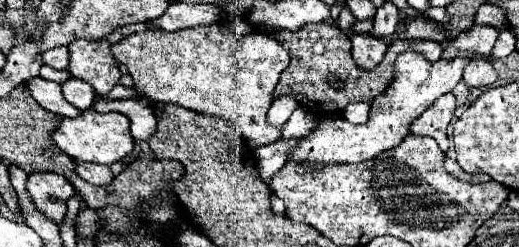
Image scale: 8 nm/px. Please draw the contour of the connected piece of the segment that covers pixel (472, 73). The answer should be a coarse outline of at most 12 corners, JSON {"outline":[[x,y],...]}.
{"outline":[[483,57],[471,59],[463,79],[473,87],[493,85],[497,71]]}

